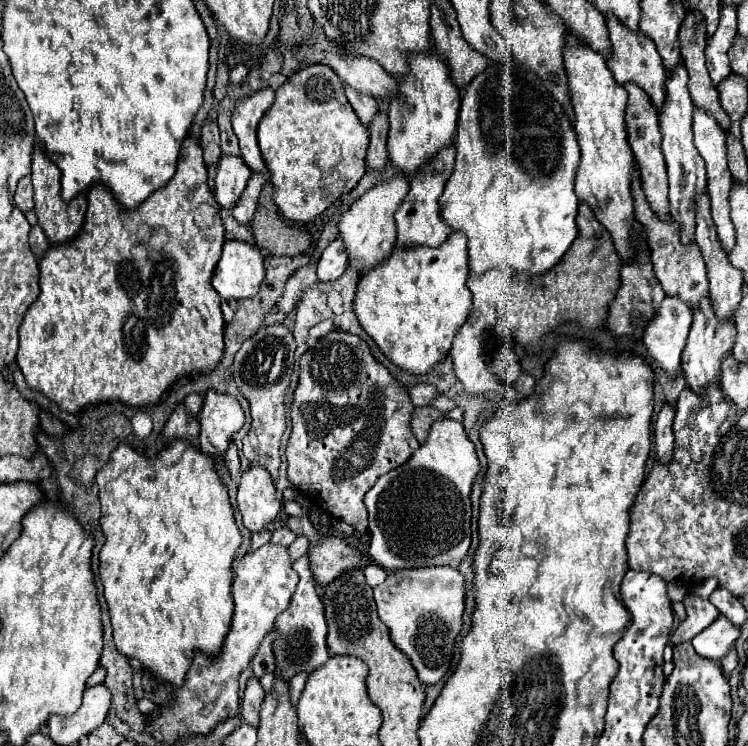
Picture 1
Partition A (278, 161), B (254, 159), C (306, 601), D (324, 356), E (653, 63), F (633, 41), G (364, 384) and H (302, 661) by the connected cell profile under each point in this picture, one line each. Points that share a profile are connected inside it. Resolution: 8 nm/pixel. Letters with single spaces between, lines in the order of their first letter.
A
B
C H
D G
E F

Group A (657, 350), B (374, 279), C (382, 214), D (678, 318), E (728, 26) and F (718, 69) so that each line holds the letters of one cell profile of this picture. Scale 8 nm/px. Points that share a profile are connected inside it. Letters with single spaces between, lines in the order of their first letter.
A D
B
C
E F

